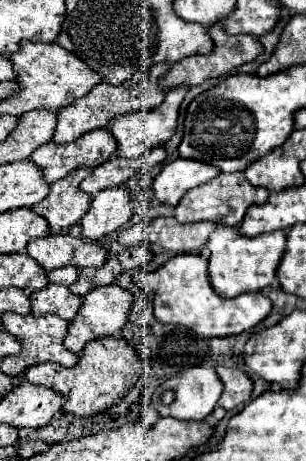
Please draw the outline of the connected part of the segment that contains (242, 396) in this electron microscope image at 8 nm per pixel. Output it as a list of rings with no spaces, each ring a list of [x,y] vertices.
[[[217,366],[215,372],[225,384],[225,390],[219,398],[219,406],[223,406],[225,410],[233,410],[251,398],[253,382],[245,372],[241,372],[239,368],[225,368],[225,366]]]

